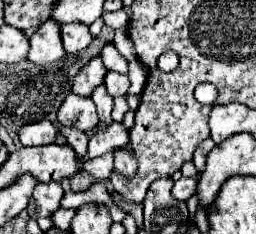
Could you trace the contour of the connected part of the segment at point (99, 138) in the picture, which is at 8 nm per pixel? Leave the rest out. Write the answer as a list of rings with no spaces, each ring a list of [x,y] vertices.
[[[112,122],[112,124],[108,124],[108,126],[98,126],[98,128],[96,128],[96,134],[90,138],[88,154],[86,154],[84,158],[80,158],[78,166],[82,168],[82,162],[84,162],[84,160],[102,156],[102,154],[112,152],[114,148],[120,148],[120,146],[126,146],[126,144],[128,144],[128,132],[124,130],[122,124]]]

